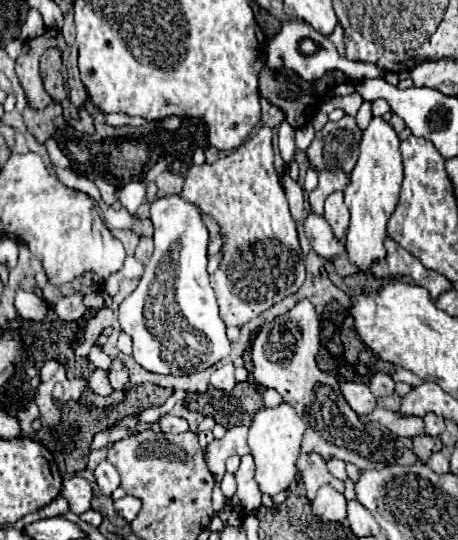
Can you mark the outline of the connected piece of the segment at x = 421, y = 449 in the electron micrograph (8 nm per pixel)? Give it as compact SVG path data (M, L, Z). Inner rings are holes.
M420 436L420 438L414 438L414 454L418 456L418 460L422 464L428 462L428 458L434 454L434 452L440 452L442 450L442 442L440 438L432 438L432 436Z

